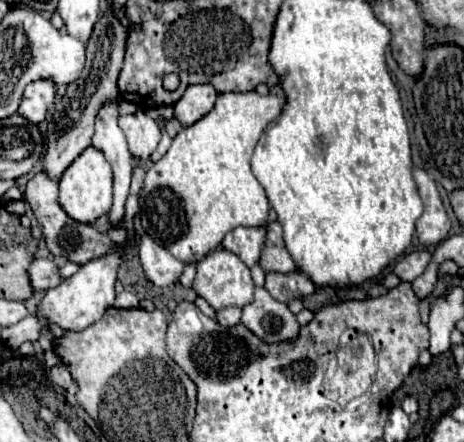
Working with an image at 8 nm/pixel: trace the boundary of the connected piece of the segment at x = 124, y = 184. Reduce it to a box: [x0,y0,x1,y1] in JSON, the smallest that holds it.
[93,102,133,228]

